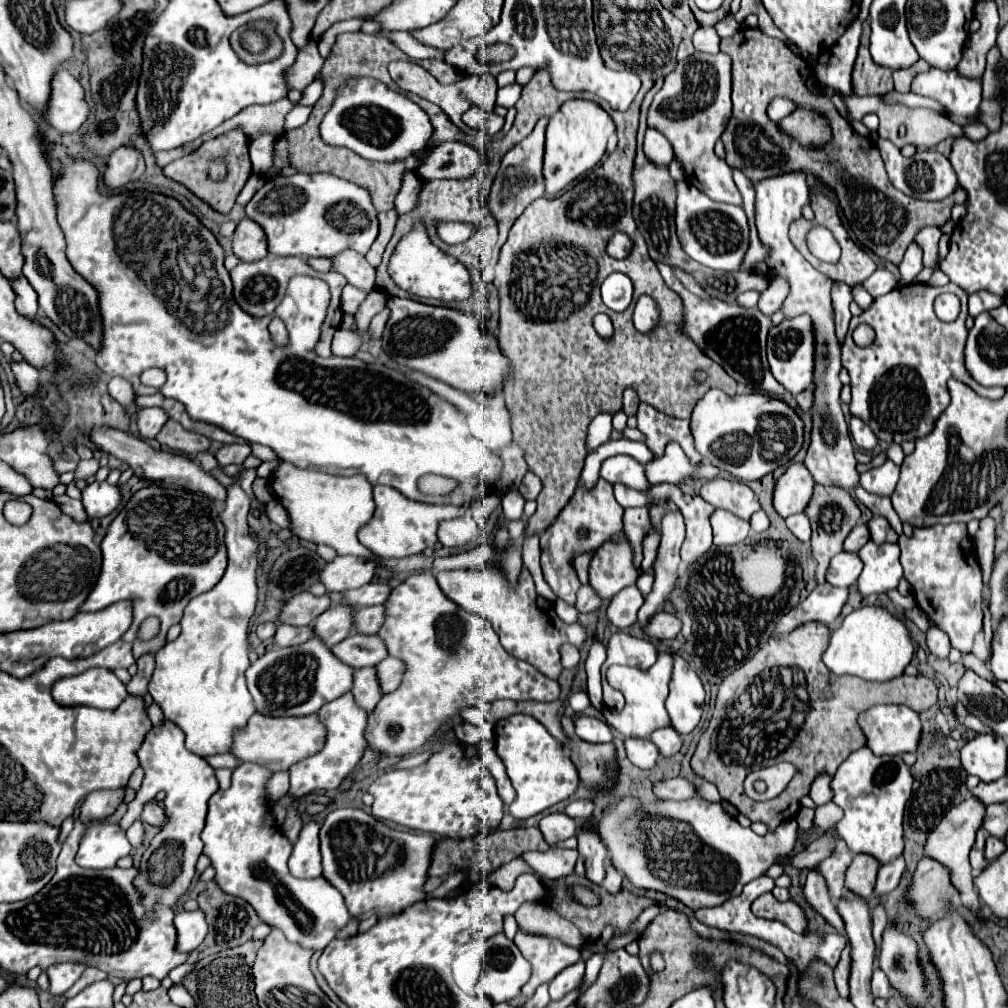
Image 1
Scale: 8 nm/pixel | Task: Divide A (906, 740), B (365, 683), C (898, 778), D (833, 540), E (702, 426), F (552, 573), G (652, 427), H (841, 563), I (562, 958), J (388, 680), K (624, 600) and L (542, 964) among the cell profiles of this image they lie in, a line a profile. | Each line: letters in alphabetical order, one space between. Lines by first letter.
A
B
C
D
E
F
G
H
I L
J
K

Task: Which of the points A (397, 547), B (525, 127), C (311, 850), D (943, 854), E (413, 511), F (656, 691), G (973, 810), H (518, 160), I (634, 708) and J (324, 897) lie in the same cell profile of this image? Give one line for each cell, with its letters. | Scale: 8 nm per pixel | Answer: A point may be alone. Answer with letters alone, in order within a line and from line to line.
A E
B
C
D G
F I
H
J

